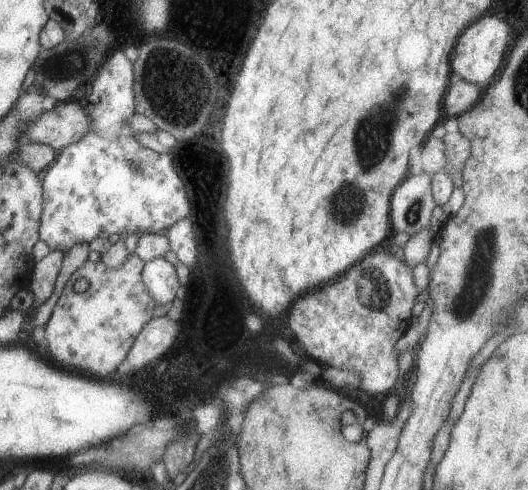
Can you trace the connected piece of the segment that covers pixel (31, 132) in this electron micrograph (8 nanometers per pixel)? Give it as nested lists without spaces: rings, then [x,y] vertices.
[[[68,101],[67,103],[50,103],[48,109],[41,116],[37,116],[33,122],[29,122],[25,126],[23,137],[24,140],[52,146],[58,152],[81,140],[86,132],[91,132],[91,118],[85,110],[85,104],[81,106],[79,102]]]

